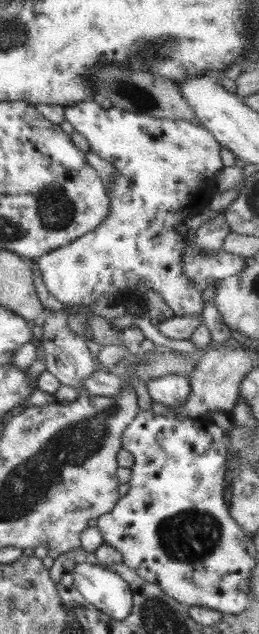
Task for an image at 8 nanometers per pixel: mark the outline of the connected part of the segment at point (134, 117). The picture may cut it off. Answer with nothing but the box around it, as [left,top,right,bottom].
[36,99,224,316]

